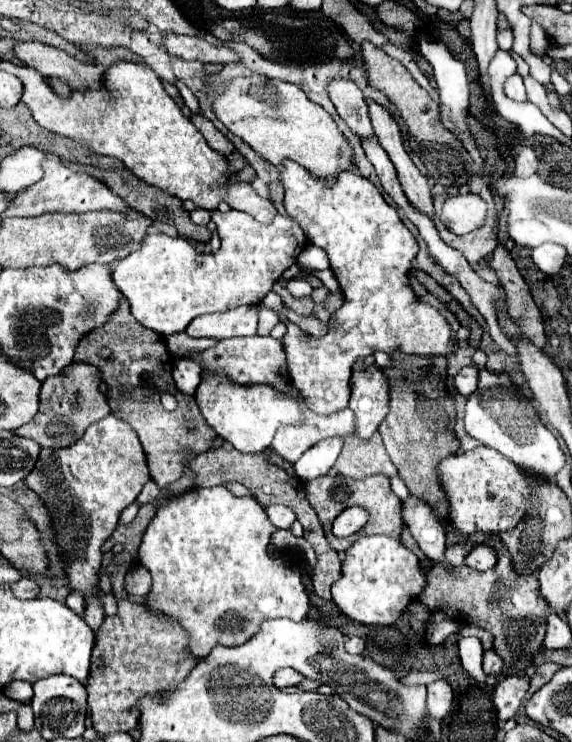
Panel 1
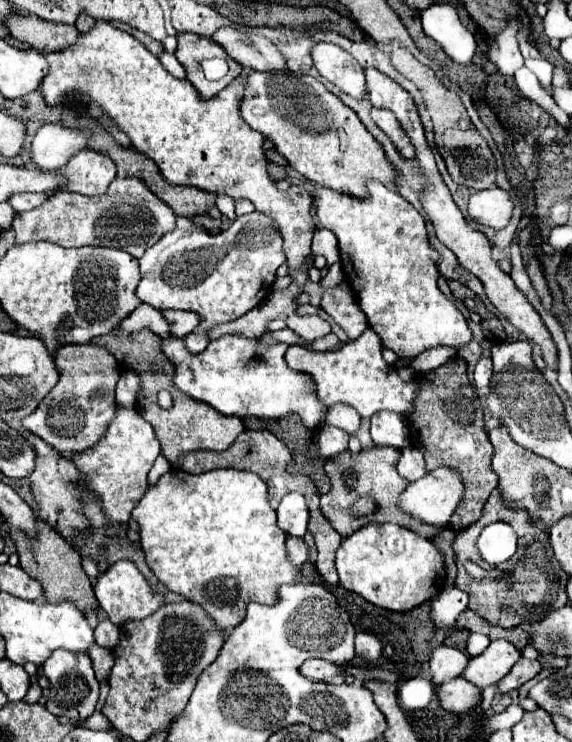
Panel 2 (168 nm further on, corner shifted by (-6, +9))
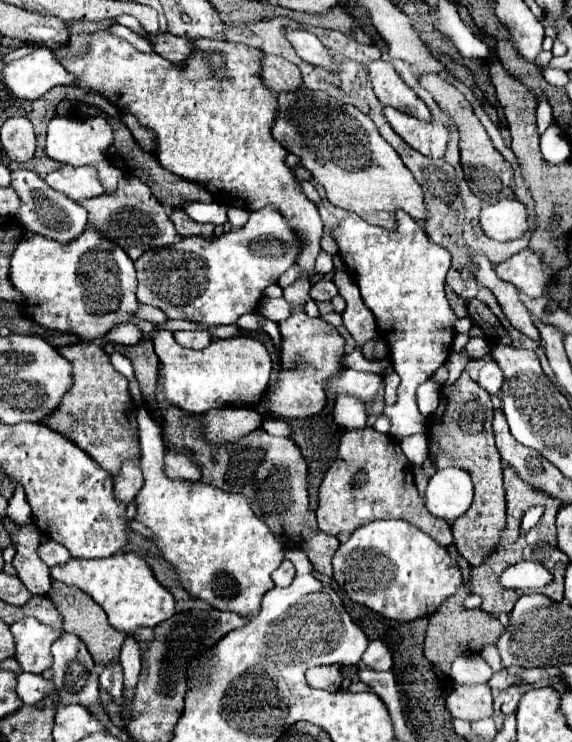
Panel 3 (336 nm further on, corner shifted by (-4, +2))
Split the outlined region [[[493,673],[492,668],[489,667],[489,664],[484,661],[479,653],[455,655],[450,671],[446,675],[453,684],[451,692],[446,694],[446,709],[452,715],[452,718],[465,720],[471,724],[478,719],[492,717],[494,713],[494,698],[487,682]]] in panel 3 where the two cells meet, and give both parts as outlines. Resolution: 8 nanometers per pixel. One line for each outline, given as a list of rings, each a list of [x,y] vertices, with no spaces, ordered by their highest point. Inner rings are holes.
[[[479,653],[472,655],[457,654],[446,676],[453,686],[460,686],[487,683],[493,673],[492,668]]]
[[[487,683],[453,686],[446,694],[446,709],[452,718],[468,721],[469,724],[491,718],[494,713],[491,691]]]

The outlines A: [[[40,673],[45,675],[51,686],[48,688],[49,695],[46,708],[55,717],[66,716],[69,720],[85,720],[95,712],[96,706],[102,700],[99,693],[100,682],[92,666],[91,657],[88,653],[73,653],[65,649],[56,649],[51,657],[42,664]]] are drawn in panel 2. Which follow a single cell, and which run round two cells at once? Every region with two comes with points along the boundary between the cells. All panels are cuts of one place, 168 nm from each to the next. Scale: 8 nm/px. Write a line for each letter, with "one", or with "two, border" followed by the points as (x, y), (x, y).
A: one

